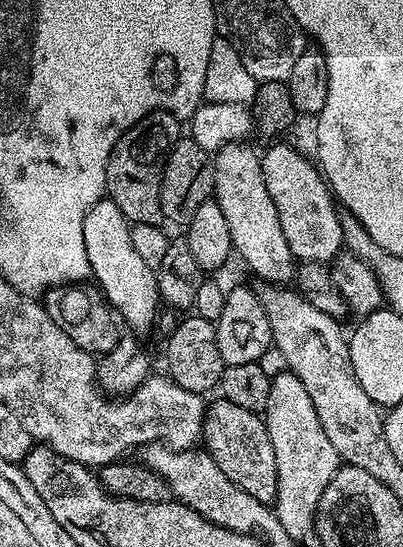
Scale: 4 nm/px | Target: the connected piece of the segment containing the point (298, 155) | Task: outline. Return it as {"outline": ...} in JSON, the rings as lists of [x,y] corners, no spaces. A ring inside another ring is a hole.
{"outline":[[[273,142],[261,156],[263,178],[267,182],[267,194],[271,194],[271,202],[275,202],[275,214],[279,214],[279,226],[283,226],[283,238],[287,238],[287,246],[291,254],[298,261],[319,262],[328,265],[333,257],[343,248],[343,230],[339,205],[333,192],[329,189],[329,182],[321,174],[321,169],[312,159],[309,160],[297,148],[292,148],[285,142]]]}

